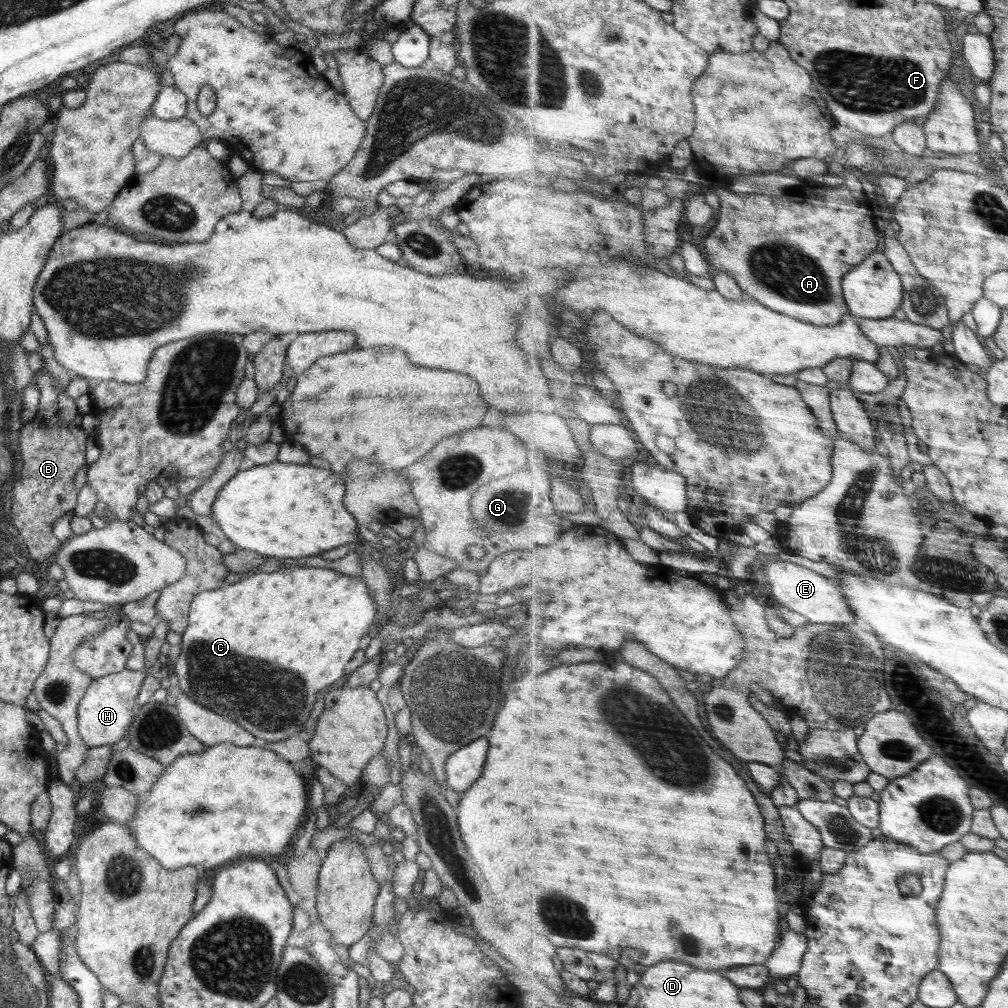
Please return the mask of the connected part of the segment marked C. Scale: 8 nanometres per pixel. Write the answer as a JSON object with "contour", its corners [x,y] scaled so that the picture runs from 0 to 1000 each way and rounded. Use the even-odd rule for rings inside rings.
{"contour":[[[286,563],[286,565],[261,565],[260,567],[249,568],[239,573],[236,577],[220,580],[212,585],[203,585],[196,588],[188,598],[187,620],[181,628],[179,649],[173,661],[169,661],[171,667],[175,667],[175,673],[179,677],[180,687],[187,689],[202,702],[208,702],[210,706],[232,714],[240,722],[243,722],[250,730],[263,735],[274,736],[284,731],[295,730],[306,714],[315,687],[326,685],[328,679],[332,679],[341,671],[343,659],[349,655],[353,646],[357,643],[357,635],[365,630],[365,625],[371,617],[377,604],[372,599],[363,576],[358,570],[355,572],[339,569],[335,566],[317,563]]]}

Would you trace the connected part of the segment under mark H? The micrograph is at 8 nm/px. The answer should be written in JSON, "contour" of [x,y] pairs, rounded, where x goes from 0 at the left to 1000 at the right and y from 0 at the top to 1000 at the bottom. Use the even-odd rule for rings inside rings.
{"contour":[[[123,664],[99,673],[91,674],[76,704],[77,724],[85,741],[112,739],[126,730],[132,714],[139,682],[145,672],[144,665]]]}

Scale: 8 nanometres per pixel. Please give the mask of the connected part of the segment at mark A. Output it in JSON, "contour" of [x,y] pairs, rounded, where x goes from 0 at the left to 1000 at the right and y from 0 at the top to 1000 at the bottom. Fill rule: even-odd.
{"contour":[[[839,170],[836,173],[839,178],[837,184],[815,187],[815,194],[819,194],[819,206],[810,206],[808,202],[794,202],[782,194],[766,194],[764,200],[764,194],[736,194],[717,183],[709,184],[707,188],[714,192],[717,204],[712,221],[698,237],[695,247],[705,269],[711,267],[723,270],[732,278],[731,282],[738,291],[742,290],[756,302],[764,302],[764,306],[792,317],[815,323],[835,320],[837,314],[844,311],[838,296],[836,279],[846,266],[854,263],[873,244],[869,214],[865,212],[865,198],[857,192],[857,185],[849,173]]]}

